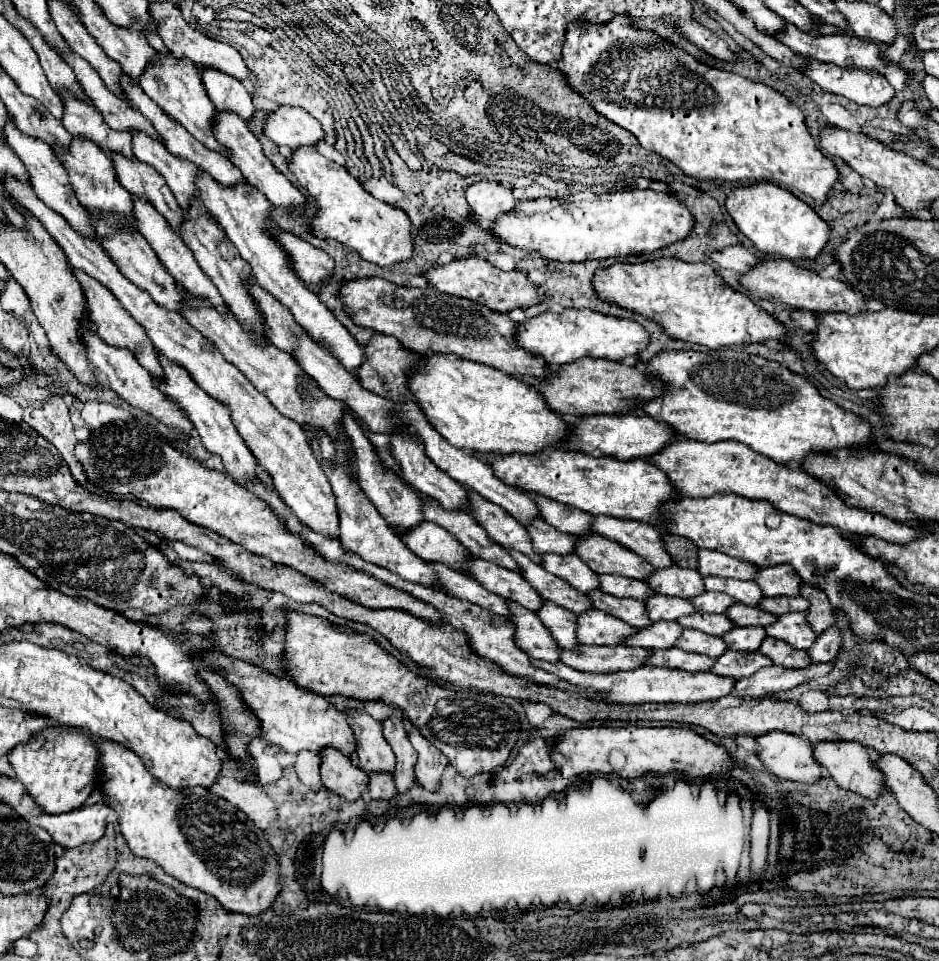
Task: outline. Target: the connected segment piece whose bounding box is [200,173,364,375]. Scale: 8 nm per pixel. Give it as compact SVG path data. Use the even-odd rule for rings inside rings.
M204 173L204 177L200 177L200 201L212 213L212 217L220 223L220 227L224 229L228 239L236 245L236 249L240 251L242 259L250 263L254 281L264 291L274 295L282 305L286 305L292 311L294 319L318 343L322 343L328 351L332 351L352 375L356 375L356 369L364 363L364 351L358 345L358 341L346 331L346 327L316 297L316 293L312 293L310 289L304 287L304 283L292 271L292 265L288 265L286 253L268 235L266 229L270 227L270 223L268 223L270 221L270 201L256 187L248 185L246 181L244 181L244 185L224 187L218 181L212 181L212 177L208 177L206 173Z

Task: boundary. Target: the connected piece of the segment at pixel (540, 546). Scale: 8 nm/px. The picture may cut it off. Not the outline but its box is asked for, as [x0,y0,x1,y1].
[526,519,578,555]

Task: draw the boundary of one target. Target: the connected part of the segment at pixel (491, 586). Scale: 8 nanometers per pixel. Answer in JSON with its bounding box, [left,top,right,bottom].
[470,559,542,611]

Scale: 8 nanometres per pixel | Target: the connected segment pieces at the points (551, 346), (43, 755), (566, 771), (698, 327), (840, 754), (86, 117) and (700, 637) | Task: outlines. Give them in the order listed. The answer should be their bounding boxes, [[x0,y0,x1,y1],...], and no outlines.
[[516,309,648,367],[10,723,100,813],[552,727,732,779],[592,257,786,349],[814,741,886,799],[58,93,132,157],[676,629,728,659]]

